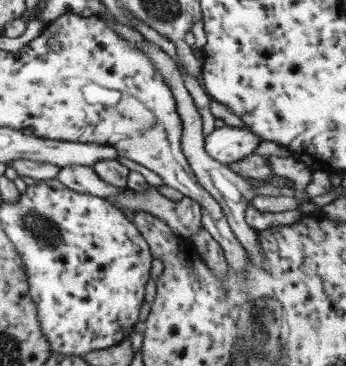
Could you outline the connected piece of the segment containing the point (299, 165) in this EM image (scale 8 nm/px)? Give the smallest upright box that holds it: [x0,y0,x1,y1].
[266,156,312,203]

